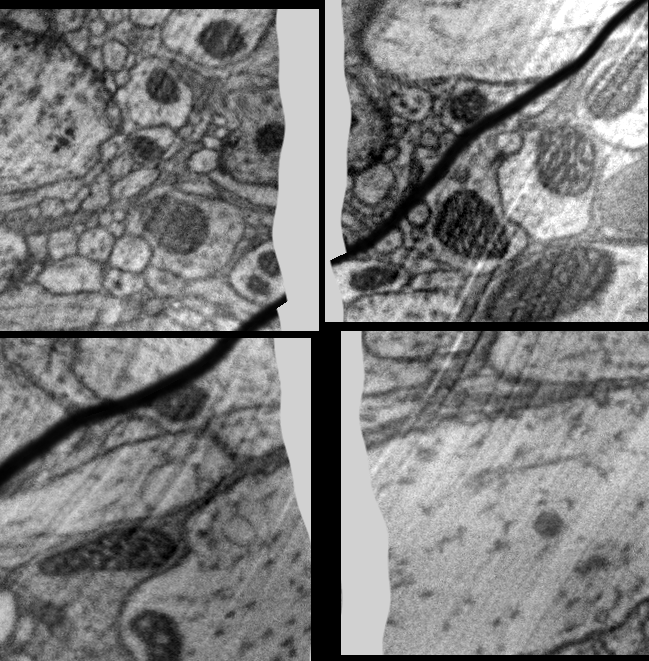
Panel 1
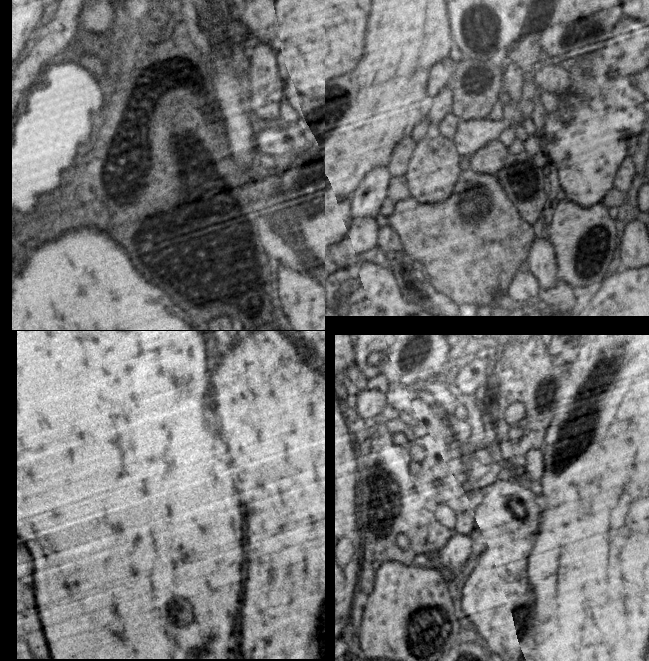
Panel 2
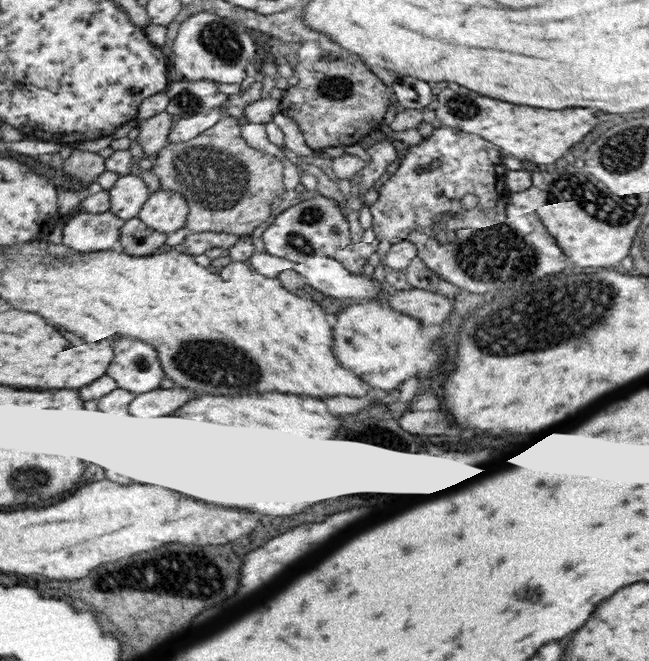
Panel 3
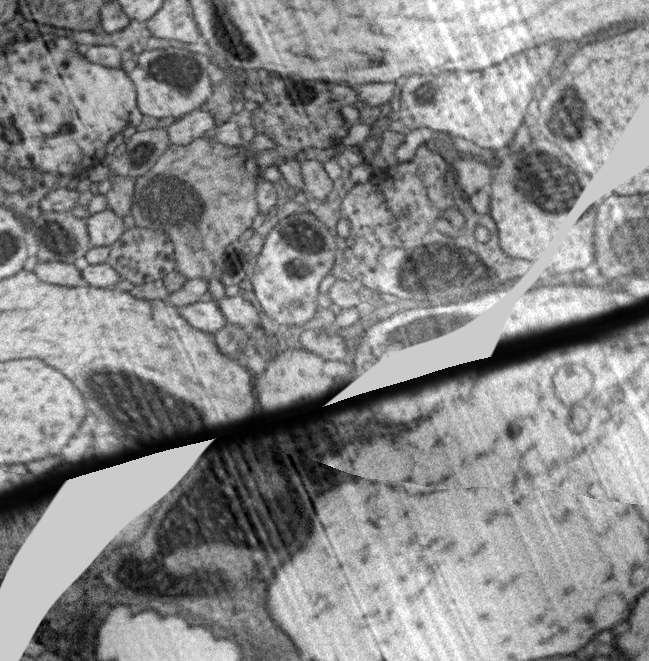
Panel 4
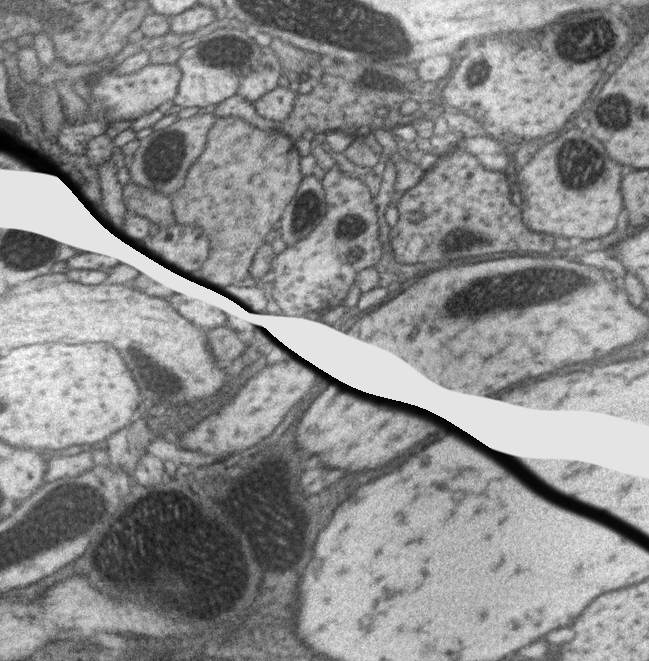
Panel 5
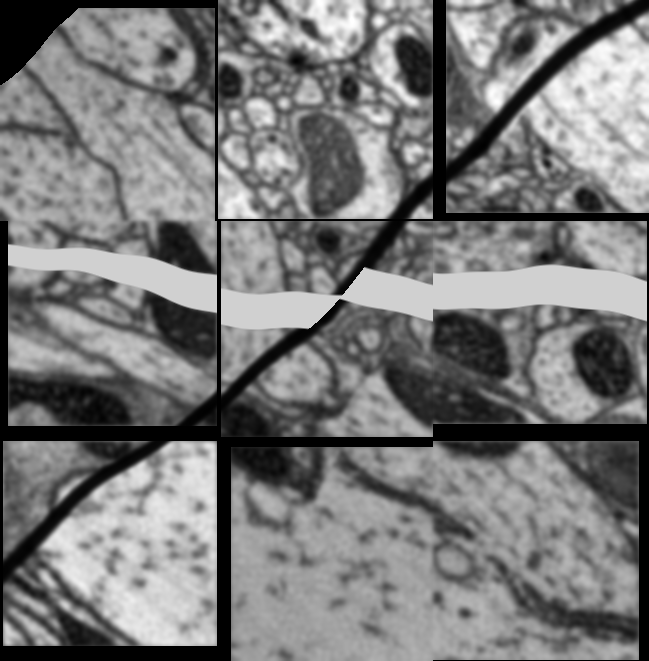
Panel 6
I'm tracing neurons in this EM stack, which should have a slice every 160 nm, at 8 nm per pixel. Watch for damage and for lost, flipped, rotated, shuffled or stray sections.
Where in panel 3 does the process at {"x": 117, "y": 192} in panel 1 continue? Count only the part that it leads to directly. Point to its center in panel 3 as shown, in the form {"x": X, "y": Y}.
{"x": 185, "y": 131}

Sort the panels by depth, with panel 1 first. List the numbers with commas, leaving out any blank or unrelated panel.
1, 3, 6, 4, 2, 5

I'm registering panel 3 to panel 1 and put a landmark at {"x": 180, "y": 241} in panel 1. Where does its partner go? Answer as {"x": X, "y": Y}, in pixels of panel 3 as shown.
{"x": 214, "y": 193}

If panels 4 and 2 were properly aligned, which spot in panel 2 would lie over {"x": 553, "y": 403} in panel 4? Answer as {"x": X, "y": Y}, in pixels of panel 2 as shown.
{"x": 192, "y": 565}

